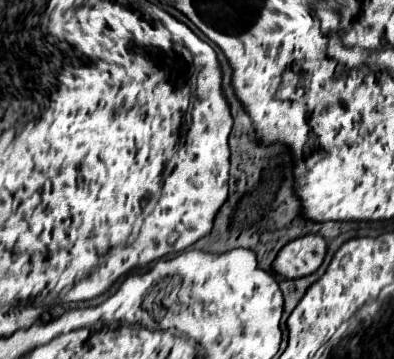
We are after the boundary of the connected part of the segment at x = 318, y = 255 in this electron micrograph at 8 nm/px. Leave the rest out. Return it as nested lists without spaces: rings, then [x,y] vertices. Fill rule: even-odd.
[[[315,234],[291,240],[285,244],[285,248],[281,248],[281,252],[277,252],[271,272],[283,278],[301,278],[313,274],[321,266],[325,250],[327,242]]]

